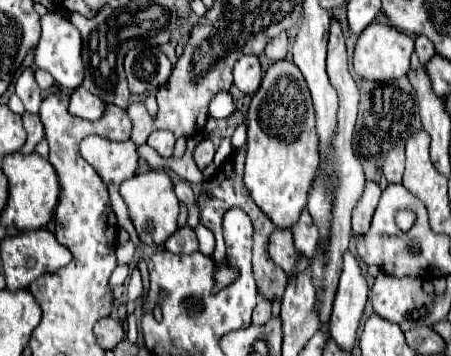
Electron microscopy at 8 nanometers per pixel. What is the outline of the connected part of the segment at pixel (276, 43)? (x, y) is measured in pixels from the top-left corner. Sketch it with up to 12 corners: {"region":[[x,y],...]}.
{"region":[[282,32],[266,44],[264,54],[272,62],[288,54],[288,34]]}

